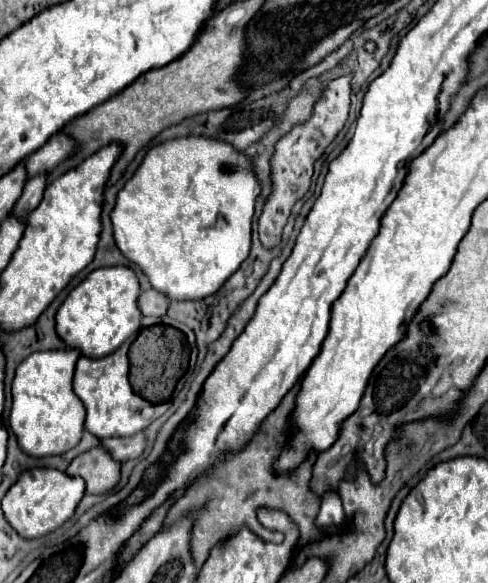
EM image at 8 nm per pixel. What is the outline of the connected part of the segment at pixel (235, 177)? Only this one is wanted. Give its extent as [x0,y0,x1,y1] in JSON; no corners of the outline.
[111,136,261,300]

